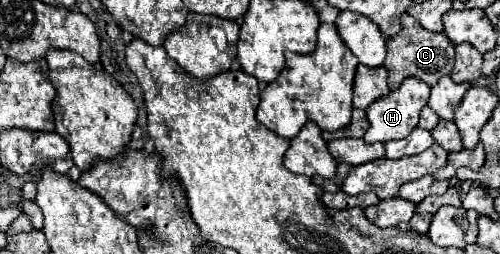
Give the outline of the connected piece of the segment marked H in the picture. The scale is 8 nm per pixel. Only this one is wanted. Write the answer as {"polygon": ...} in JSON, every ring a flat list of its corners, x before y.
{"polygon":[[407,77,399,89,391,91,389,95,377,99,367,107,367,119,369,119,369,129,365,131,363,139,367,143,385,143,391,139,403,139,407,137,419,123,419,113,429,101,429,85,421,81,419,77]]}

